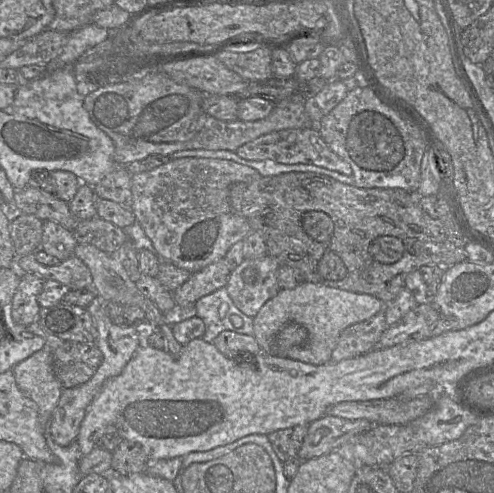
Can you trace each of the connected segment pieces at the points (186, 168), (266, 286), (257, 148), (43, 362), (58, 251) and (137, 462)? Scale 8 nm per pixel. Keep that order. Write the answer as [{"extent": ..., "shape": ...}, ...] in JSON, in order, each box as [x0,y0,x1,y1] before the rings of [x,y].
[{"extent":[130,157,262,273],"shape":[[[194,157],[177,158],[174,160],[170,160],[167,163],[160,165],[150,171],[132,174],[130,209],[136,218],[136,222],[139,223],[141,228],[144,230],[145,234],[151,240],[156,254],[162,260],[166,260],[181,269],[185,269],[191,273],[195,273],[204,269],[206,266],[224,258],[226,253],[233,244],[235,244],[238,241],[244,240],[244,238],[249,234],[251,229],[248,220],[245,217],[235,213],[231,208],[229,202],[230,187],[234,183],[253,182],[260,179],[261,177],[262,176],[260,175],[260,173],[254,168],[236,163],[231,160],[215,159],[215,158],[194,158]]]},{"extent":[226,256,280,319],"shape":[[[271,256],[244,259],[229,275],[226,285],[228,295],[235,306],[246,316],[252,319],[257,315],[262,306],[277,295],[280,287],[277,281],[277,270],[280,264]]]},{"extent":[236,125,352,176],"shape":[[[315,125],[303,129],[286,129],[262,135],[239,147],[236,153],[246,160],[273,160],[281,164],[312,164],[352,176],[351,166],[329,148]]]},{"extent":[13,347,63,438],"shape":[[[45,347],[13,368],[18,388],[38,407],[45,438],[46,425],[51,420],[63,391],[54,373],[52,352],[53,350]]]},{"extent":[41,221,77,261],"shape":[[[43,221],[41,249],[47,254],[63,261],[74,255],[77,241],[73,231],[69,231],[56,222]]]},{"extent":[111,439,149,475],"shape":[[[123,439],[113,451],[111,469],[121,475],[146,472],[149,457],[144,448],[133,441]]]}]

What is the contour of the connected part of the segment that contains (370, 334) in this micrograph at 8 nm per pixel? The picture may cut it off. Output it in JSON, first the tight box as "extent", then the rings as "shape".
{"extent":[329,305,386,362],"shape":[[[383,305],[383,309],[370,319],[353,324],[341,333],[329,362],[339,362],[371,351],[386,329]]]}

